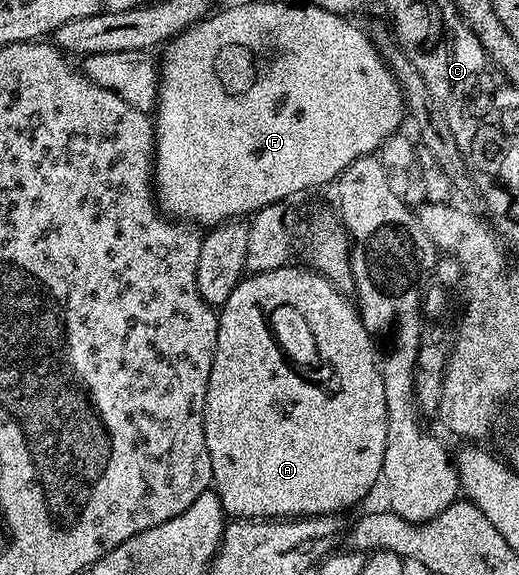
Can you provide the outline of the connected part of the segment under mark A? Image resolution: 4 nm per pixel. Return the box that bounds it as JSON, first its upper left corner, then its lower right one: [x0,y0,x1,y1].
[204,265,386,519]

